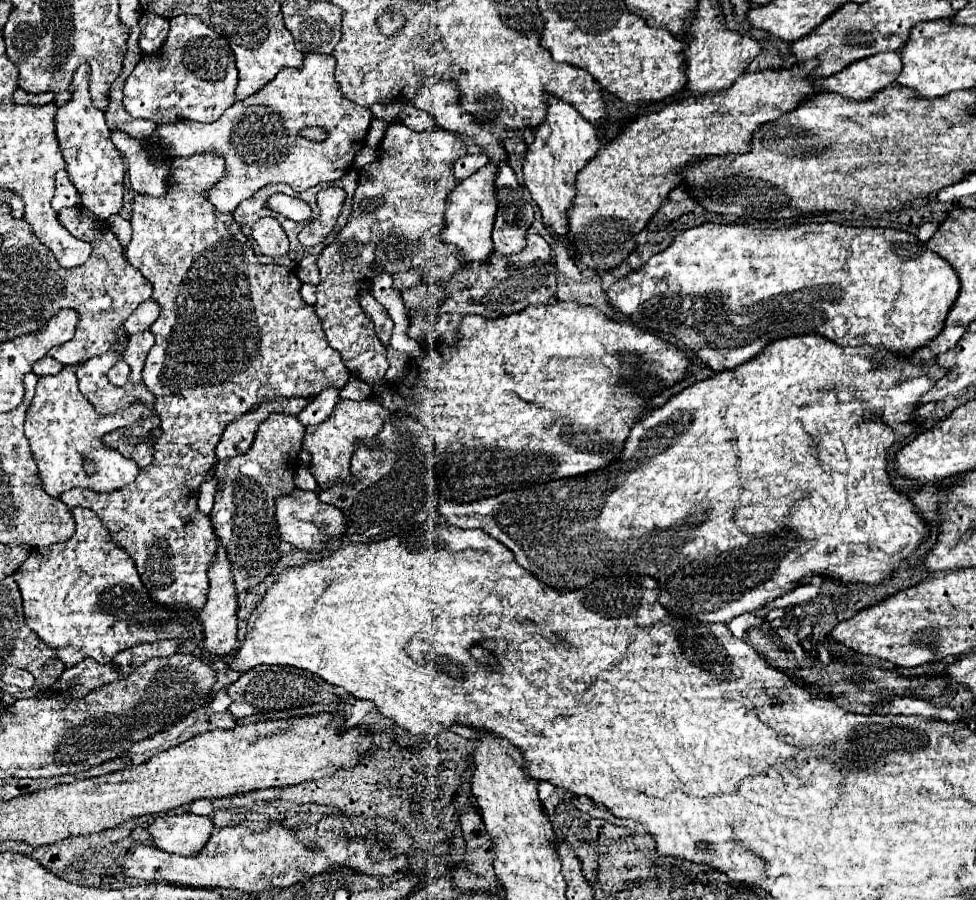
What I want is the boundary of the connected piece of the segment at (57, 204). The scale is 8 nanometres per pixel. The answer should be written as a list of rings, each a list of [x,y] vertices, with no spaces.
[[[60,170],[56,174],[56,194],[52,198],[51,205],[56,212],[68,206],[80,206],[80,194],[76,188],[72,188],[72,182],[68,180],[68,172]]]

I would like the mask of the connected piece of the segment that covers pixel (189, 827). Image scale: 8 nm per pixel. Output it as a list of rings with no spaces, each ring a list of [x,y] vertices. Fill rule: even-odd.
[[[192,812],[160,816],[156,818],[148,832],[156,840],[156,848],[176,854],[196,854],[208,842],[214,824],[208,816],[196,816]]]

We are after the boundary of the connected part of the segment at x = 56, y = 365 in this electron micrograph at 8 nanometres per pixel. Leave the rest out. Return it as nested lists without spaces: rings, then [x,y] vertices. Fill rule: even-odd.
[[[44,356],[42,360],[38,360],[38,362],[34,364],[34,374],[36,374],[36,376],[44,376],[44,374],[58,374],[62,368],[64,368],[64,366],[62,366],[60,362],[56,362],[56,360],[54,360],[54,358],[50,358],[50,356]]]

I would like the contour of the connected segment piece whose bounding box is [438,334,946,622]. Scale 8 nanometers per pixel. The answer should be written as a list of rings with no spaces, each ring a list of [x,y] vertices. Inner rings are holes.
[[[820,334],[778,338],[772,346],[768,346],[768,350],[762,350],[762,354],[756,354],[756,358],[744,362],[744,366],[736,366],[734,370],[724,370],[708,380],[696,382],[672,396],[664,406],[650,410],[642,418],[642,422],[638,422],[630,430],[630,438],[626,440],[620,460],[612,462],[608,468],[586,476],[532,484],[520,490],[502,492],[498,496],[482,498],[482,502],[444,502],[438,512],[452,526],[480,528],[488,532],[492,538],[496,538],[514,552],[516,562],[522,568],[530,570],[536,578],[554,588],[576,590],[590,584],[598,576],[626,572],[652,574],[660,582],[660,586],[668,586],[670,582],[670,600],[660,600],[664,608],[672,610],[678,616],[696,618],[700,622],[730,622],[732,618],[754,612],[766,602],[798,588],[804,580],[812,576],[838,578],[842,582],[882,584],[890,580],[892,572],[900,568],[900,562],[906,560],[930,536],[928,522],[914,510],[914,504],[908,500],[908,496],[900,488],[892,486],[886,472],[886,452],[890,450],[890,446],[902,442],[912,432],[916,432],[916,426],[912,422],[916,420],[916,410],[922,404],[922,396],[946,372],[938,362],[920,362],[920,366],[912,366],[912,362],[904,362],[904,358],[908,358],[908,352],[898,352],[896,356],[888,350],[872,346],[842,348],[828,338],[820,338]]]

